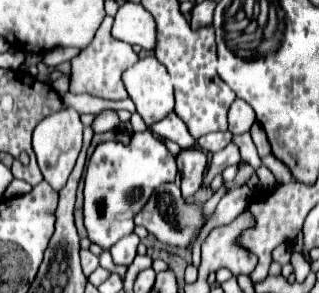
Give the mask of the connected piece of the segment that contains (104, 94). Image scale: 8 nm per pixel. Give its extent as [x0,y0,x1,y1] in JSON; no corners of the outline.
[70,16,138,101]

